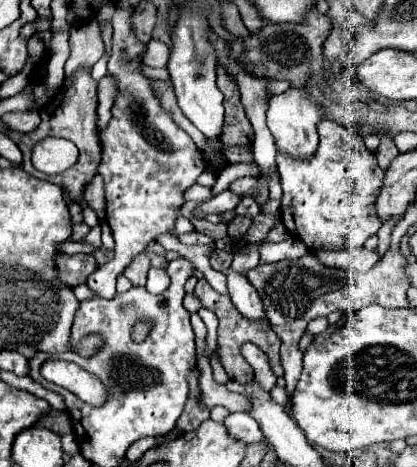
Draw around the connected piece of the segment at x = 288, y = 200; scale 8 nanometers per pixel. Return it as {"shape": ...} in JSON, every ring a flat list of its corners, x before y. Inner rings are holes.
{"shape":[[322,119,318,123,318,135,320,145,316,149,316,155,312,159,292,159,292,155,276,155,278,173,282,179,282,223,286,229,302,239,310,249,348,249,348,247,362,247,364,241,374,235,380,229,380,221,374,213,374,199,378,195,378,189,382,187,384,171,378,167,378,161,372,151,366,149,362,137,352,135,346,131,346,127,338,125,336,121]]}

